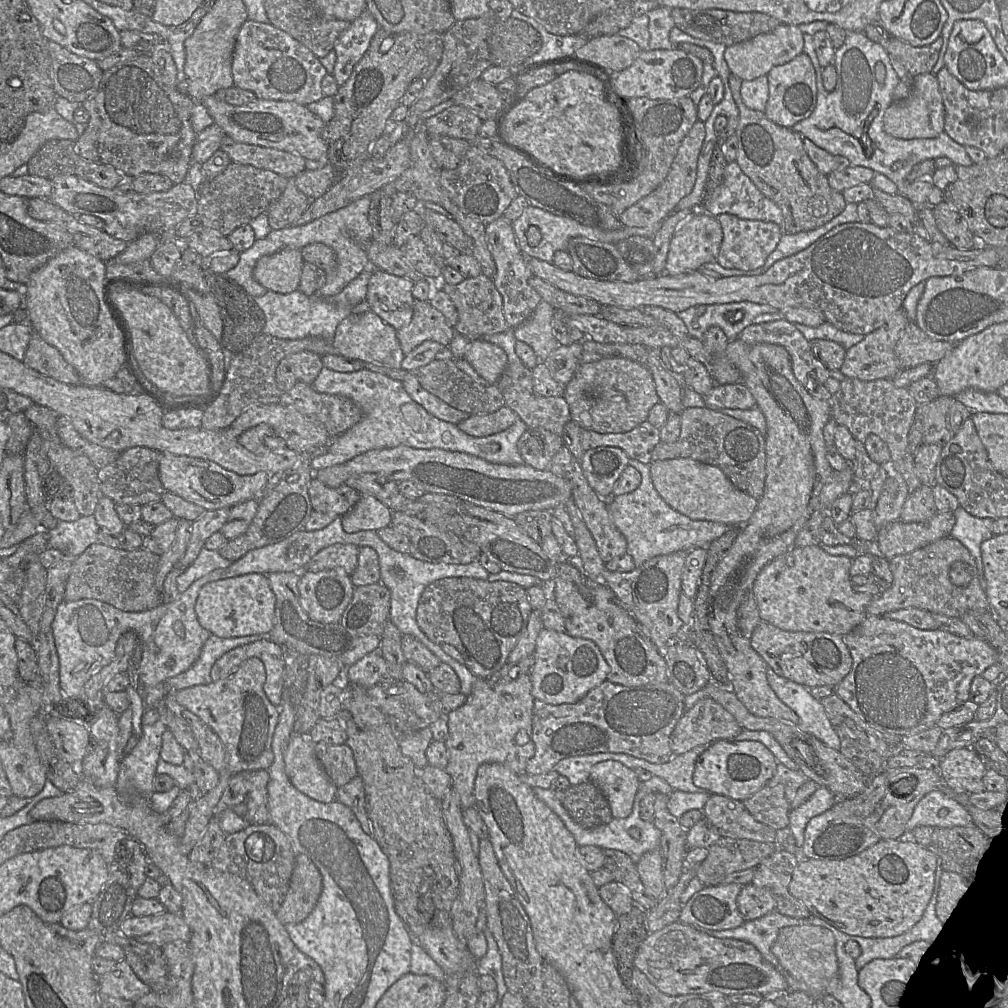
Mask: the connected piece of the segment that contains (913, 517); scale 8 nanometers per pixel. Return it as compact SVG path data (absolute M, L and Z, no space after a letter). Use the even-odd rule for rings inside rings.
M921 485L910 493L903 505L900 520L906 523L924 522L939 512L935 506L932 487Z

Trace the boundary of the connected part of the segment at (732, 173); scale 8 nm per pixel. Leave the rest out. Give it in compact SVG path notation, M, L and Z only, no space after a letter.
M736 161L727 163L723 182L705 199L703 207L699 208L699 212L706 212L714 217L727 213L741 219L773 222L779 226L783 224L784 219L782 210L762 194L751 179L743 173Z

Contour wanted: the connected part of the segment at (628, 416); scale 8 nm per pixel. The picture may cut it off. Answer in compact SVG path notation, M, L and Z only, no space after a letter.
M605 358L580 364L565 386L563 397L568 404L571 420L582 429L598 433L625 433L647 421L650 409L660 399L648 366L627 358Z

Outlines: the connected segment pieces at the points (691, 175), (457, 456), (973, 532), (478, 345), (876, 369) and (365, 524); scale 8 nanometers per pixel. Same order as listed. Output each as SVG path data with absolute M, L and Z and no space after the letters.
M701 120L696 121L689 133L682 140L670 171L663 183L649 195L627 208L619 216L619 221L623 226L649 227L660 224L676 210L681 199L689 195L694 188L697 178L698 159L705 140L705 135L706 130L704 122Z
M405 445L367 451L347 462L315 471L313 477L330 488L338 488L346 484L346 481L352 476L364 473L379 474L396 482L411 481L426 493L455 496L463 501L503 513L509 517L514 517L526 510L549 510L552 512L555 507L565 504L568 499L572 498L571 486L564 479L552 473L550 469L537 470L526 463L495 464L463 452L440 448L417 449Z
M962 506L954 512L955 524L950 536L964 545L975 559L978 579L986 591L986 580L981 557L981 544L994 536L991 518L978 518L969 514Z
M482 339L470 341L464 358L488 384L496 384L508 364L501 347Z
M902 308L896 311L883 326L865 335L861 342L846 350L840 372L847 378L864 381L895 377L903 370L895 353L895 347L909 322Z
M363 493L356 505L342 516L341 521L347 533L378 531L391 525L392 511L373 495Z

